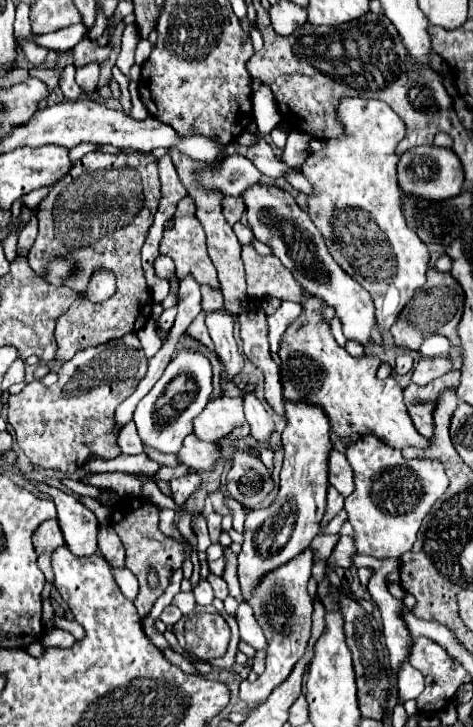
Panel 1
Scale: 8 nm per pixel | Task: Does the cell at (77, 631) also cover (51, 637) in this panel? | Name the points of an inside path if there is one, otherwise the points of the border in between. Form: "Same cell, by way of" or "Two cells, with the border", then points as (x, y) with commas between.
Two cells, with the border (56, 627), (60, 628), (61, 630), (66, 630), (67, 632), (73, 634), (73, 636), (76, 638), (76, 641)

